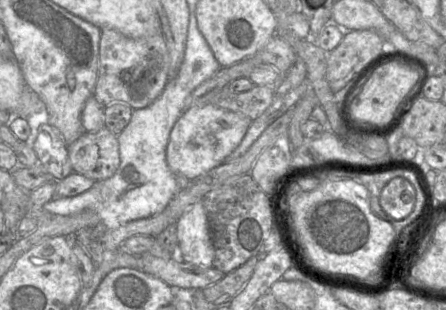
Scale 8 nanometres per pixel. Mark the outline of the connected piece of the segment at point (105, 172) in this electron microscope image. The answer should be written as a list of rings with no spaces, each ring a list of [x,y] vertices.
[[[103,127],[97,132],[84,132],[68,145],[74,172],[94,181],[110,178],[120,165],[117,136]]]

